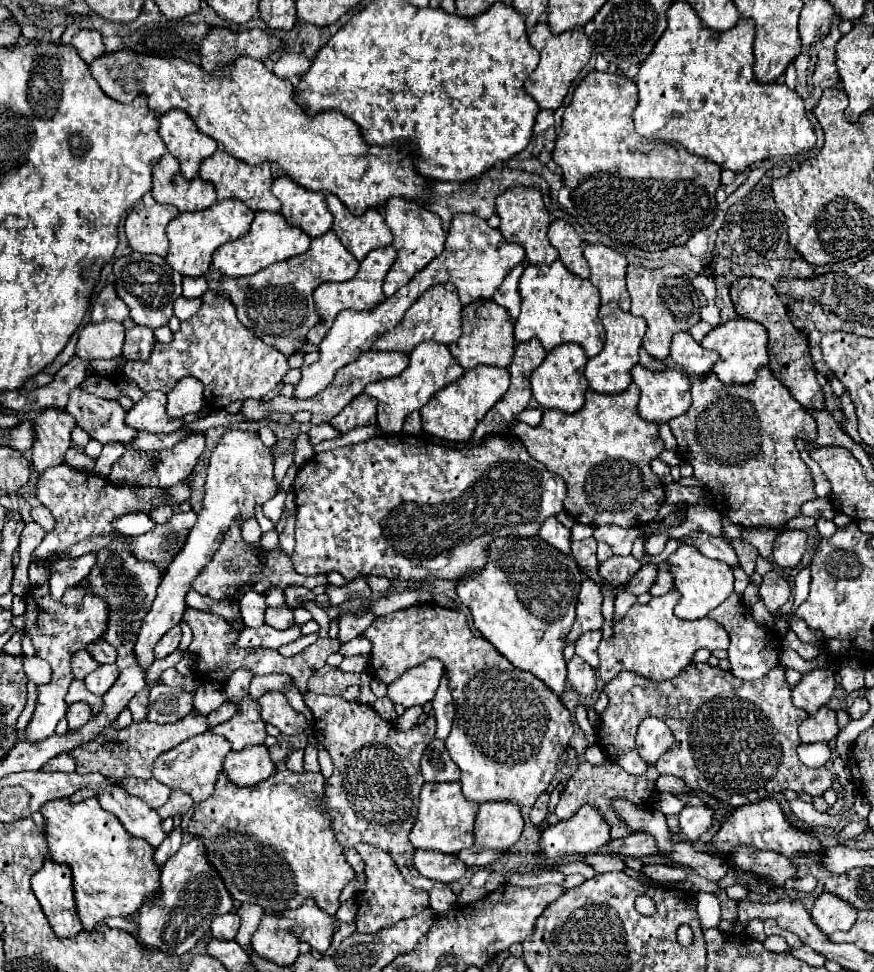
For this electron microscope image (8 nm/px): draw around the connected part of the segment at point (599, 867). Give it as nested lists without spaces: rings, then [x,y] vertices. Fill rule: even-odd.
[[[590,854],[586,858],[582,858],[582,862],[590,864],[596,872],[612,872],[612,870],[624,870],[624,862],[618,856],[610,856],[610,854]]]

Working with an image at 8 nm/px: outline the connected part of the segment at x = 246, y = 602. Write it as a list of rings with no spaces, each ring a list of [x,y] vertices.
[[[248,590],[240,600],[240,614],[244,616],[244,624],[252,626],[252,628],[258,628],[264,624],[266,608],[268,608],[268,604],[266,604],[264,596],[254,590]]]

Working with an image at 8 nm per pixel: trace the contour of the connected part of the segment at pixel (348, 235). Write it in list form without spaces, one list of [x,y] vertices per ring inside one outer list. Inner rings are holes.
[[[328,194],[326,200],[334,216],[332,232],[358,262],[362,262],[368,252],[392,244],[392,232],[378,210],[366,210],[364,216],[354,216],[334,194]]]

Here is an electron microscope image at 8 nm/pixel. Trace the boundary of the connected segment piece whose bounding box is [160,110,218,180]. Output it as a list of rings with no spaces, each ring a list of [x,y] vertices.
[[[170,110],[160,118],[160,136],[168,152],[178,158],[180,172],[186,180],[196,178],[200,162],[210,158],[218,148],[218,144],[202,134],[182,110]]]

